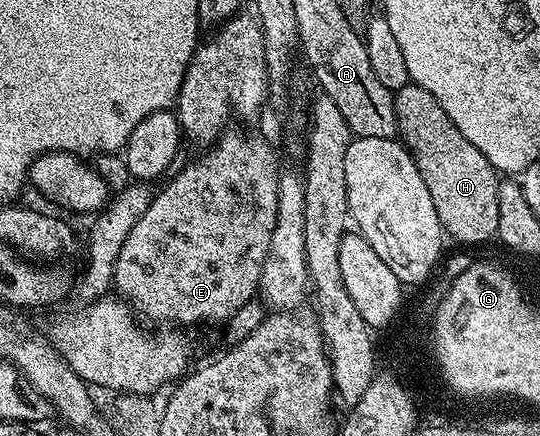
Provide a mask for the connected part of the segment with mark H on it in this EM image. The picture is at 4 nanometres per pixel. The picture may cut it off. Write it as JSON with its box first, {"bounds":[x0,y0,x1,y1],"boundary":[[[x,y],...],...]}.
{"bounds":[394,84,500,246],"boundary":[[[408,84],[394,91],[395,115],[399,125],[398,137],[411,154],[421,172],[421,180],[429,182],[429,196],[437,208],[437,220],[443,225],[448,239],[456,238],[467,246],[479,246],[497,235],[497,192],[500,175],[461,136],[461,128],[445,116],[445,108],[425,92],[425,88]]]}

